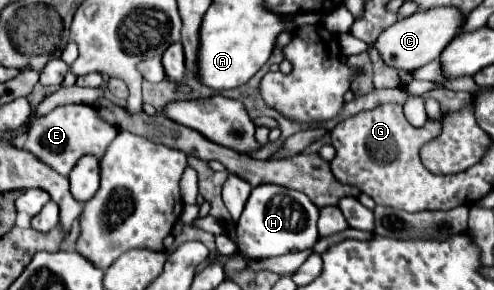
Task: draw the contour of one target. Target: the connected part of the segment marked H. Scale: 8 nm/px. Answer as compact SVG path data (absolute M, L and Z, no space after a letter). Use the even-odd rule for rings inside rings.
M258 185L252 189L250 199L236 223L238 251L248 259L260 259L312 249L318 241L318 215L320 209L304 193L284 189L280 185Z

